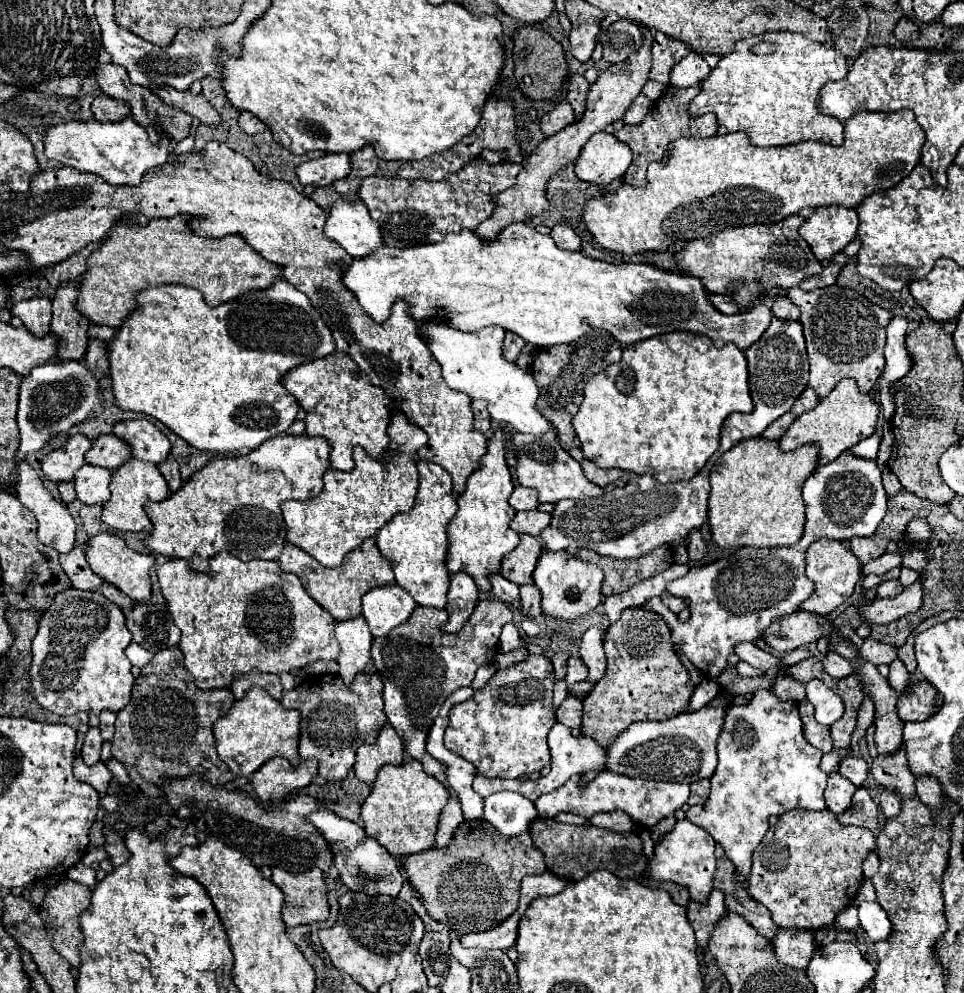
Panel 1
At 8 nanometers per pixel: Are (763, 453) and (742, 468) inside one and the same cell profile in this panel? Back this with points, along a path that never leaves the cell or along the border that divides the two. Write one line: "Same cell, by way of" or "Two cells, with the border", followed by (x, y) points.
Same cell, by way of (749, 461)

